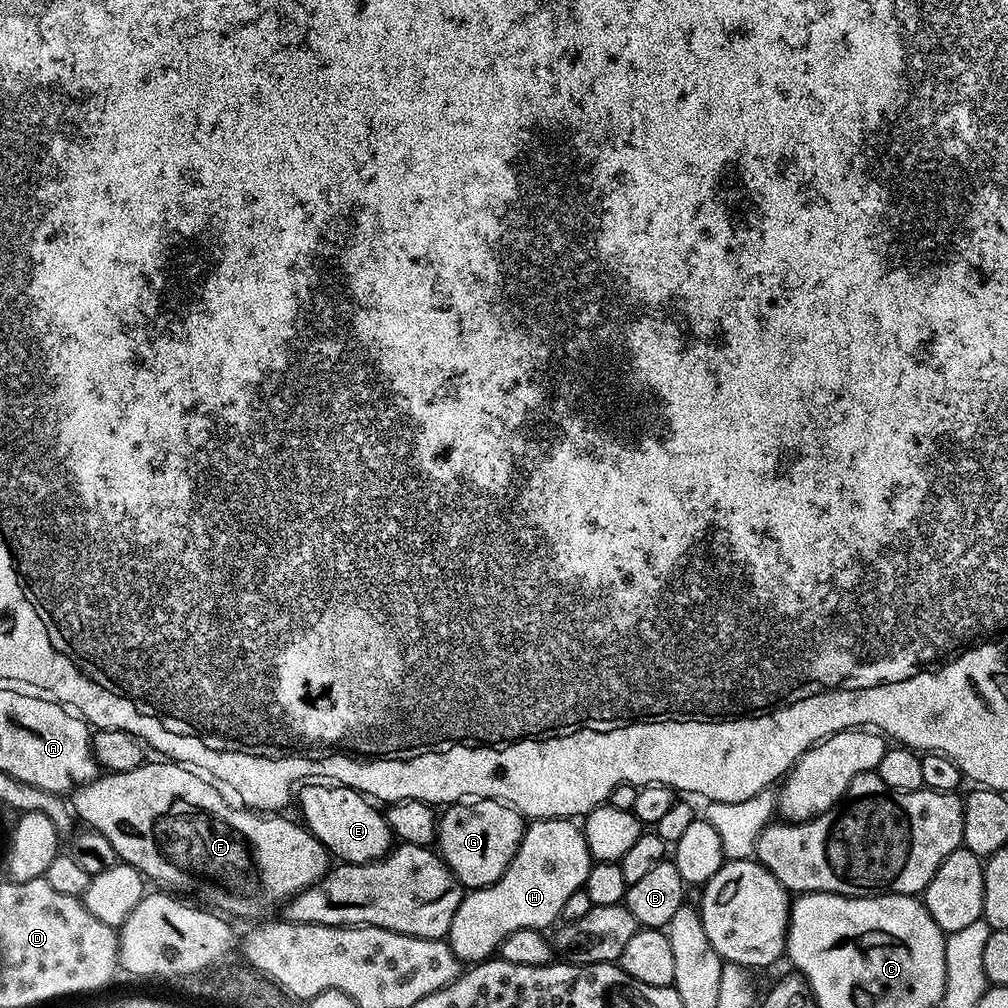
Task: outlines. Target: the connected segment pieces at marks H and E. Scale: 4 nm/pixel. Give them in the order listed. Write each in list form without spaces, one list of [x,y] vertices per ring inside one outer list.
[[[568,818],[532,820],[502,878],[465,895],[450,922],[446,943],[462,962],[479,962],[489,959],[514,930],[544,930],[547,924],[555,925],[566,898],[583,889],[593,863],[579,823]]]
[[[310,782],[296,796],[297,805],[304,818],[303,823],[321,845],[347,864],[365,864],[388,855],[394,844],[392,828],[387,815],[379,812],[377,805],[363,792],[348,785]]]

